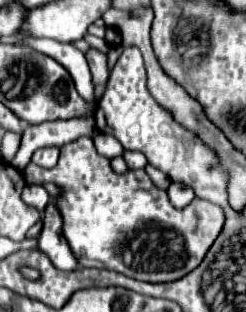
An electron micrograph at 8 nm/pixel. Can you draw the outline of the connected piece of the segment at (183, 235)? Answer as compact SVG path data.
M78 138L70 144L64 144L60 148L60 160L54 168L44 170L36 164L28 164L24 168L24 178L28 184L42 184L52 182L60 188L60 194L56 198L58 210L62 212L62 234L66 236L66 242L70 244L70 250L74 252L74 258L78 260L78 266L86 268L106 268L120 272L134 280L144 282L174 282L188 272L192 272L216 240L218 232L224 226L224 212L222 208L214 206L212 202L206 202L202 198L194 198L184 208L174 208L170 204L170 198L166 190L156 188L146 170L128 170L126 174L116 174L110 168L110 160L100 156L94 148L92 138Z

